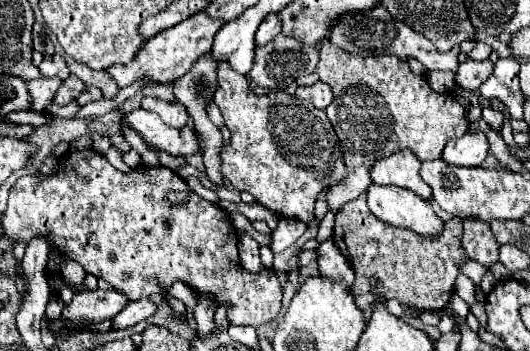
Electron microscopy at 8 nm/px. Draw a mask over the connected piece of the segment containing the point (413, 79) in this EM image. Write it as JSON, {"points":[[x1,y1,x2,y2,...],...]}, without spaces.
{"points":[[324,44,320,48,320,62,316,66,320,80,330,84,334,90,334,102,326,108,326,114,332,122,332,128,340,140,346,178,340,180,328,192,328,206,336,212,346,202,358,198,362,194,362,182,370,180,370,168,382,160,392,156,402,148,410,148,422,160,436,160,444,150,444,144,452,138,460,138,468,132,470,122,466,118,466,108,452,96,434,92,428,84,428,78,422,74,412,74,408,64,398,56,352,56,334,44]]}

